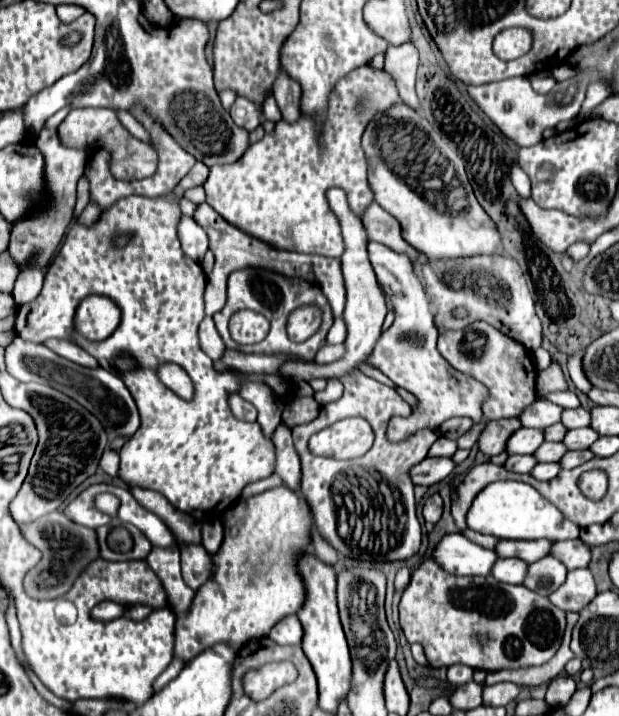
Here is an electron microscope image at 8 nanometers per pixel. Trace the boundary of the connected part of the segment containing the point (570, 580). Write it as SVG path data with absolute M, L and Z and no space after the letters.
M588 568L570 570L564 584L548 598L564 612L580 612L596 596L596 584Z

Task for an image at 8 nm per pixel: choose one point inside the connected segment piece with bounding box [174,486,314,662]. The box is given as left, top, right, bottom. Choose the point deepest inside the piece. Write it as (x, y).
(254, 583)

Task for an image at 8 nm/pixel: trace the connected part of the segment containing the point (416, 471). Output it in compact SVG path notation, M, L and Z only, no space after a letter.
M424 458L420 464L410 468L410 478L414 484L432 486L446 478L454 470L454 462L450 458Z

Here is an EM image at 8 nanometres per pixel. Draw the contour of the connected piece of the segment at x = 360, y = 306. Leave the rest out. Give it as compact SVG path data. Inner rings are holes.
M328 188L328 202L330 202L330 208L332 212L336 214L336 218L340 220L340 228L342 228L342 236L344 236L344 254L342 254L342 272L344 272L344 282L346 282L346 292L348 292L348 298L346 298L346 308L344 308L344 320L346 320L346 326L348 326L348 338L346 338L346 356L338 362L332 362L332 364L316 364L316 362L310 362L310 364L302 364L302 362L284 362L280 366L280 372L284 372L284 376L288 376L288 380L312 380L312 378L334 378L334 376L340 376L340 374L346 374L350 372L352 368L358 368L360 362L366 362L366 356L372 352L376 340L380 338L380 328L382 328L382 322L384 322L384 316L388 312L386 308L386 298L376 282L376 276L374 276L374 270L372 270L372 264L368 260L368 252L366 252L366 244L368 244L368 236L366 236L366 230L360 222L360 218L350 210L348 206L348 198L346 198L346 192L342 188Z

